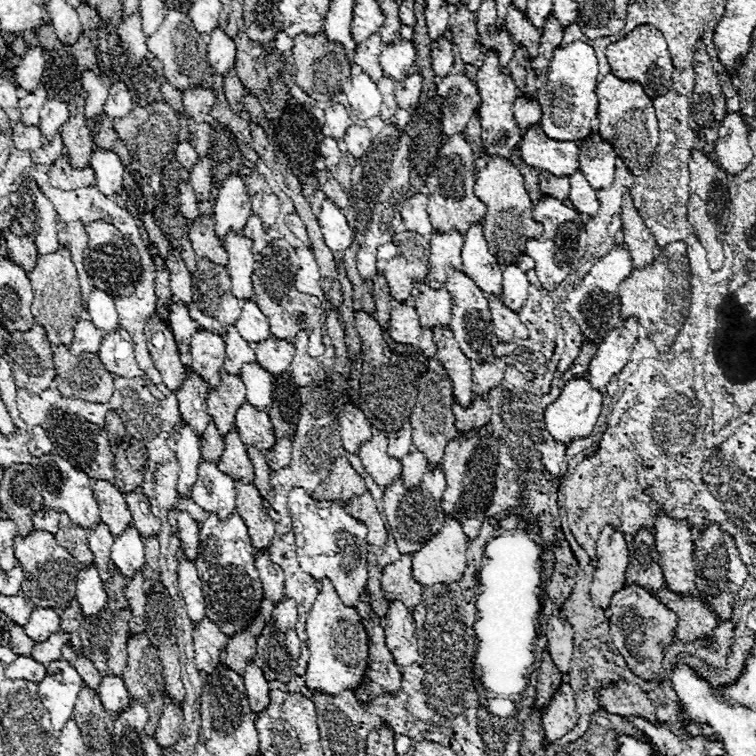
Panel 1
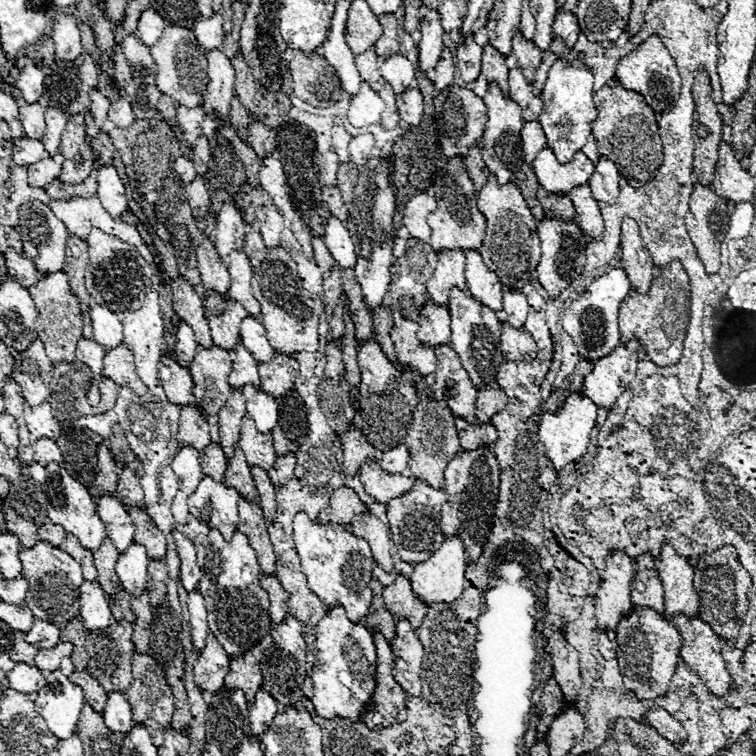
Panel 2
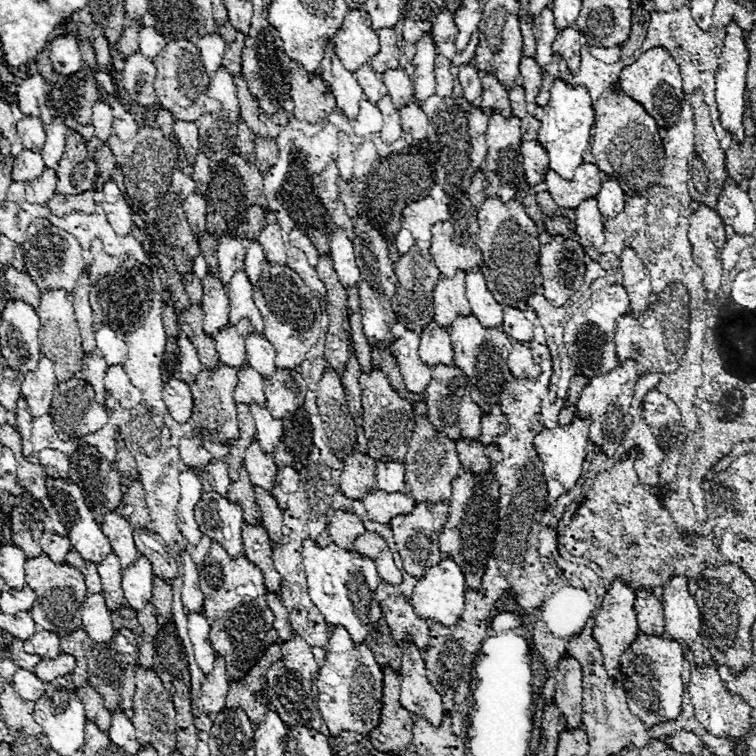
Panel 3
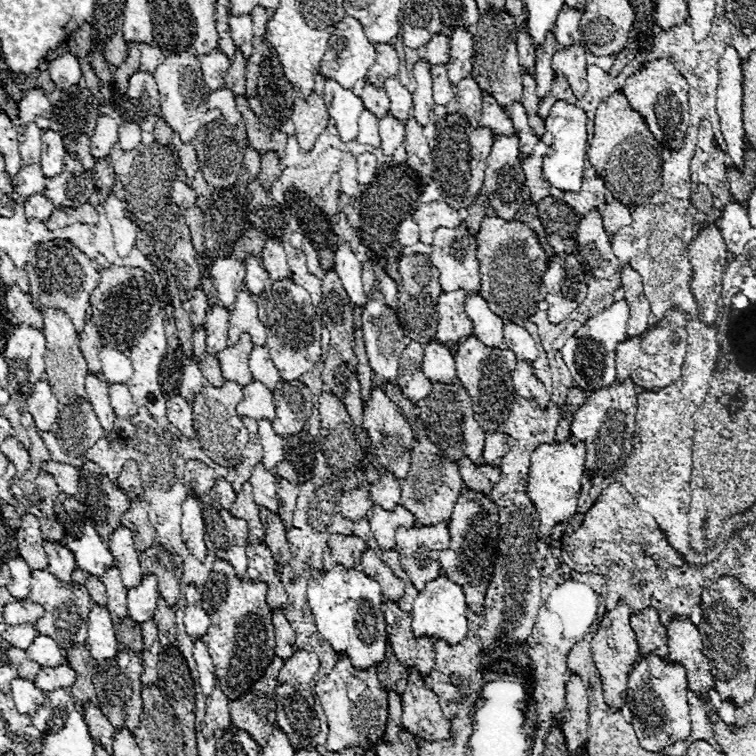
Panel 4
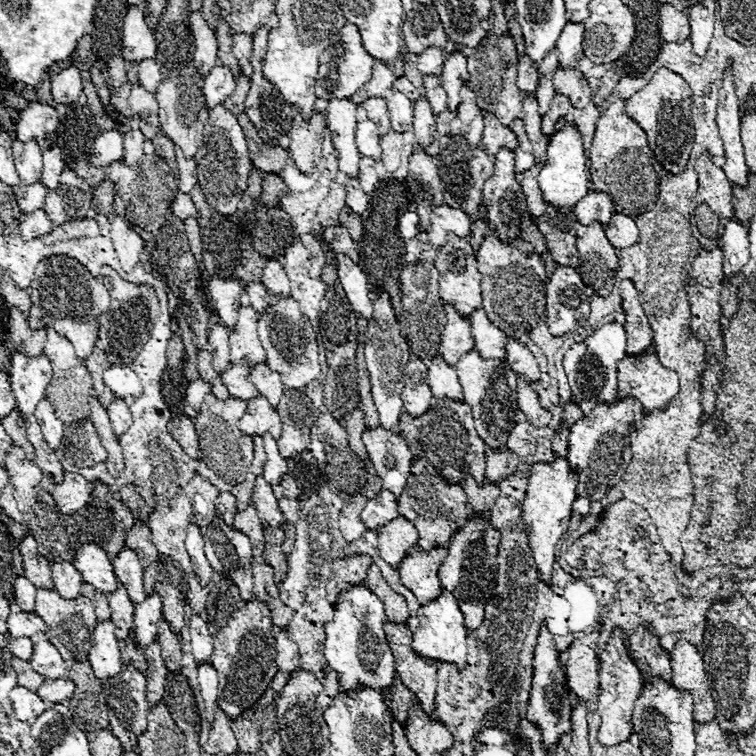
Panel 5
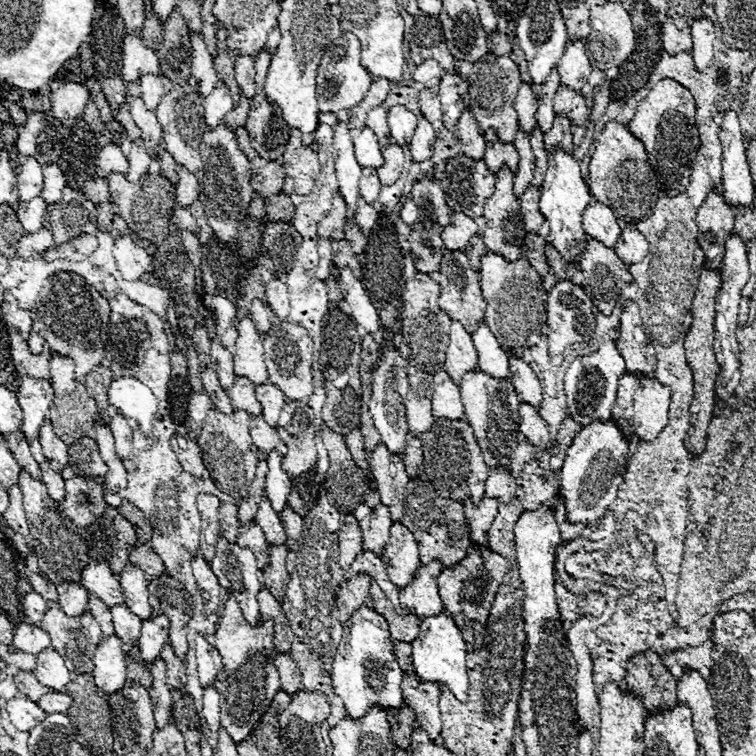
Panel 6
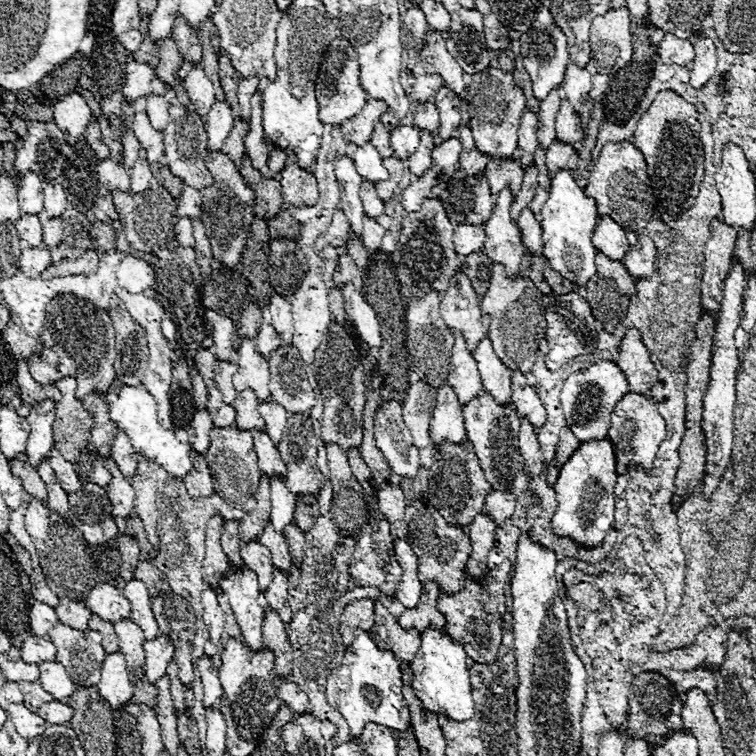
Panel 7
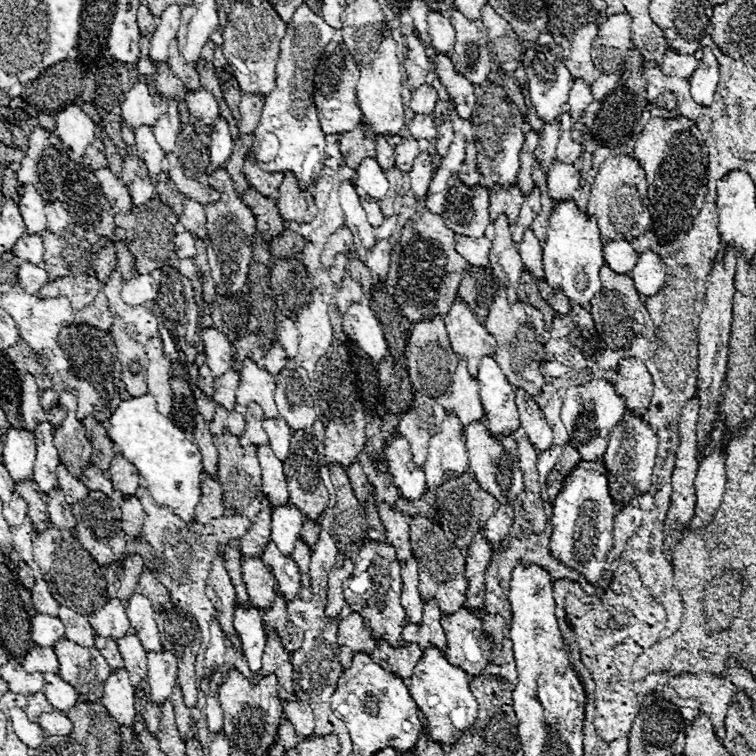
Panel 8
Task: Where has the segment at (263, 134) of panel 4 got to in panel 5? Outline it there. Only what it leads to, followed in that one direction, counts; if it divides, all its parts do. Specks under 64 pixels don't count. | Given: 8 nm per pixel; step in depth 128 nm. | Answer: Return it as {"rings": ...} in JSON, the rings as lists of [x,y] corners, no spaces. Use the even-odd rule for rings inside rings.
{"rings":[[[242,112],[238,114],[238,124],[242,126],[246,140],[248,140],[248,150],[250,150],[250,160],[252,164],[264,174],[268,176],[270,172],[282,174],[282,168],[288,160],[288,150],[282,150],[280,146],[270,146],[266,142],[260,140],[258,132],[254,130],[254,124],[250,122],[250,118]]]}

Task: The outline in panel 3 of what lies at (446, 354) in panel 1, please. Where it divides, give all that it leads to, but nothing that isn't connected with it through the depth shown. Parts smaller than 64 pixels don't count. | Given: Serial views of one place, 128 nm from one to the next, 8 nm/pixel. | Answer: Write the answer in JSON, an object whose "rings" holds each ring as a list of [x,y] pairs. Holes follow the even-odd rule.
{"rings":[[[456,364],[432,366],[432,380],[426,388],[426,406],[428,406],[426,414],[428,414],[430,422],[436,426],[438,432],[446,434],[452,440],[458,440],[460,436],[478,440],[482,412],[480,412],[478,404],[470,398],[470,384],[468,384],[466,374],[462,370],[458,370]]]}

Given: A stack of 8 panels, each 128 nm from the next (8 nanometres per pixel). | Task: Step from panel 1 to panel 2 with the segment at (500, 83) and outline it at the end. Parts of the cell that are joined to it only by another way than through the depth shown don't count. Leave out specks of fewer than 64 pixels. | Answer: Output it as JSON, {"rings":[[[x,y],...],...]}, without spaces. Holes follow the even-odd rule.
{"rings":[[[488,84],[488,90],[484,94],[484,104],[486,104],[486,114],[488,122],[482,134],[482,156],[486,162],[486,168],[498,178],[498,184],[506,184],[514,178],[514,168],[518,166],[520,150],[522,150],[522,140],[520,140],[520,126],[522,126],[522,114],[520,106],[510,98],[504,96],[504,92],[498,88],[498,84]]]}

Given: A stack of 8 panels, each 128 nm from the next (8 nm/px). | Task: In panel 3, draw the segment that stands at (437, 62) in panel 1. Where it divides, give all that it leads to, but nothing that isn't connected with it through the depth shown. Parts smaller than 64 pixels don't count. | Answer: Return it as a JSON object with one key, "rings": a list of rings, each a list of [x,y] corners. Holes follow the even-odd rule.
{"rings":[[[440,58],[436,64],[436,94],[438,96],[450,96],[454,86],[454,76],[452,76],[452,66],[450,60]]]}

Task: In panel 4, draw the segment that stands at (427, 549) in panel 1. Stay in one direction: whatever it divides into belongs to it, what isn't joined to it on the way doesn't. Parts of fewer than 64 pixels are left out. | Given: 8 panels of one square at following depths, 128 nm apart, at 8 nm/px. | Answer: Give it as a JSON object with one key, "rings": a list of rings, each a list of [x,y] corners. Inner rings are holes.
{"rings":[[[442,572],[436,580],[430,580],[426,588],[416,596],[412,606],[412,632],[414,636],[430,636],[430,638],[442,638],[446,642],[456,644],[466,636],[466,600],[464,600],[462,588],[446,578]]]}

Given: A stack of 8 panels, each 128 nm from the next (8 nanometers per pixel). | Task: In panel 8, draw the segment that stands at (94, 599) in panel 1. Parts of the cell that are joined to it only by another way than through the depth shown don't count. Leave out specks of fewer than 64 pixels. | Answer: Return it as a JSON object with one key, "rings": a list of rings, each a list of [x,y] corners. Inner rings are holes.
{"rings":[[[118,668],[112,670],[110,676],[106,678],[104,684],[104,696],[102,696],[102,704],[108,708],[110,716],[124,726],[130,726],[134,722],[136,716],[136,708],[134,708],[134,686],[128,678],[126,668]]]}

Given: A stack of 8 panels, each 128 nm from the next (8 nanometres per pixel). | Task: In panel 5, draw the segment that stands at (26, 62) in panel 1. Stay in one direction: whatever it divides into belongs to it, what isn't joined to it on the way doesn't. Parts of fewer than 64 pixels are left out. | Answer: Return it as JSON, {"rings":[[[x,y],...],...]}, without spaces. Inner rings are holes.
{"rings":[[[30,102],[24,110],[20,110],[20,118],[16,122],[16,136],[22,142],[28,142],[32,138],[38,138],[38,144],[42,148],[54,144],[58,126],[58,114],[52,106]]]}

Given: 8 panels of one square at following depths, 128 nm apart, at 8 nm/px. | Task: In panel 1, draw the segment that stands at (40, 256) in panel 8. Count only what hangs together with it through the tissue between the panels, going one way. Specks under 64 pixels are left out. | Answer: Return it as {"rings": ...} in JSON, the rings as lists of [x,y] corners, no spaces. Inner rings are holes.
{"rings":[[[24,122],[14,124],[14,146],[20,150],[36,150],[44,144],[44,136],[36,126],[26,126]]]}

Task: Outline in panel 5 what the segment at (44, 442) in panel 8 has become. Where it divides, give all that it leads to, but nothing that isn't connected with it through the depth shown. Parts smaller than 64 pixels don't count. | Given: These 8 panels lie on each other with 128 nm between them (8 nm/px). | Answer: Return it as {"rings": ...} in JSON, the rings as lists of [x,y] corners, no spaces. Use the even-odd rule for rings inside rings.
{"rings":[[[14,352],[10,360],[10,384],[12,394],[16,398],[20,414],[26,418],[34,414],[38,402],[46,396],[46,386],[50,382],[50,360],[42,352],[40,356],[28,356],[22,352]]]}

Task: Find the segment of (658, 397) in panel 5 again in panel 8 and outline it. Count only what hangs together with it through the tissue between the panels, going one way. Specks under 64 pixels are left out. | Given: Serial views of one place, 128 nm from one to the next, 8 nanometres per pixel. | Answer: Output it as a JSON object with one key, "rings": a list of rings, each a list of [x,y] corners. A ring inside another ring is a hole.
{"rings":[[[626,412],[620,424],[612,428],[608,448],[604,454],[604,464],[608,470],[608,486],[614,500],[626,502],[634,494],[648,492],[648,488],[652,486],[652,468],[656,462],[656,448],[658,448],[658,436],[650,428],[650,424],[644,418],[638,418]]]}

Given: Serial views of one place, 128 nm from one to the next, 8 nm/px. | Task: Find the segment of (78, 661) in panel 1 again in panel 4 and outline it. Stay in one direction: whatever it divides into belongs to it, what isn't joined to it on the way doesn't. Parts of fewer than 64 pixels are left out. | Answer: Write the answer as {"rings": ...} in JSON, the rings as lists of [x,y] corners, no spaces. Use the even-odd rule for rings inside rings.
{"rings":[[[86,702],[84,704],[84,720],[88,724],[88,732],[94,738],[94,742],[102,744],[106,750],[112,752],[112,738],[116,736],[116,728],[108,722],[104,712],[96,702]]]}

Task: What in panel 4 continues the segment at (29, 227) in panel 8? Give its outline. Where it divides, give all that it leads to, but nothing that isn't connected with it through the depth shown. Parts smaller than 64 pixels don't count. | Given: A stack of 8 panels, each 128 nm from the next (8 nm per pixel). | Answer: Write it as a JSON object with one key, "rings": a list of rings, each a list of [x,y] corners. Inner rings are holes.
{"rings":[[[28,124],[18,134],[20,144],[20,158],[24,164],[38,164],[40,162],[40,148],[42,148],[42,130],[36,124]]]}

